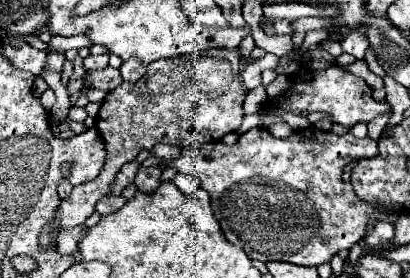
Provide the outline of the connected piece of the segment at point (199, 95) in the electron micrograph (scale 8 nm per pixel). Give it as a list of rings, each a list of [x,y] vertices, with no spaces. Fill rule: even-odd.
[[[208,50],[202,54],[190,54],[190,56],[178,56],[178,58],[168,58],[168,60],[158,60],[152,62],[146,70],[146,74],[134,82],[122,82],[118,88],[106,94],[100,106],[100,114],[96,118],[96,128],[100,130],[100,136],[106,144],[106,162],[100,172],[100,176],[88,184],[76,186],[70,194],[70,198],[62,200],[58,208],[58,218],[54,232],[60,232],[64,228],[80,226],[88,216],[94,214],[94,206],[102,196],[108,196],[114,184],[116,174],[120,172],[122,164],[130,162],[138,152],[150,150],[156,144],[170,144],[178,148],[188,148],[188,146],[198,146],[198,144],[210,144],[210,142],[220,142],[228,132],[236,132],[242,124],[244,118],[244,98],[246,92],[240,84],[240,58],[236,50]]]

